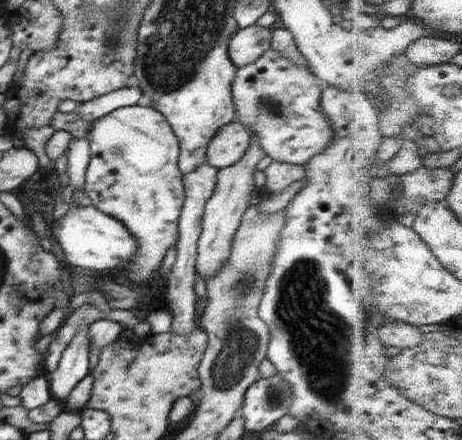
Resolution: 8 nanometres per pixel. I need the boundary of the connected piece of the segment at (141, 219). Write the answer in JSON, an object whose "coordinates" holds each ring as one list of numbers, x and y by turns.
{"coordinates":[[133,105,111,111,108,115,93,121,88,129,90,143,90,161,83,186,87,197,99,211,119,219,137,241,134,257,125,262,113,275,125,277,131,285,145,285,156,274,166,257,167,251,174,247,179,239,178,221,185,201,183,185,184,173,179,170,178,157,180,143,165,117,152,107]]}

